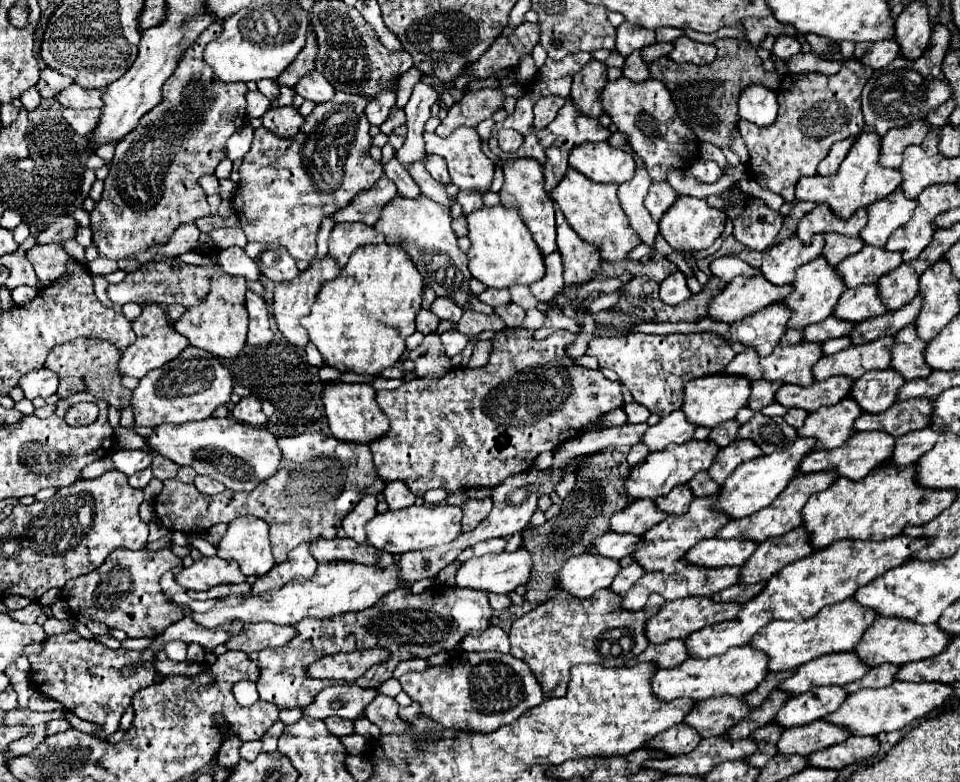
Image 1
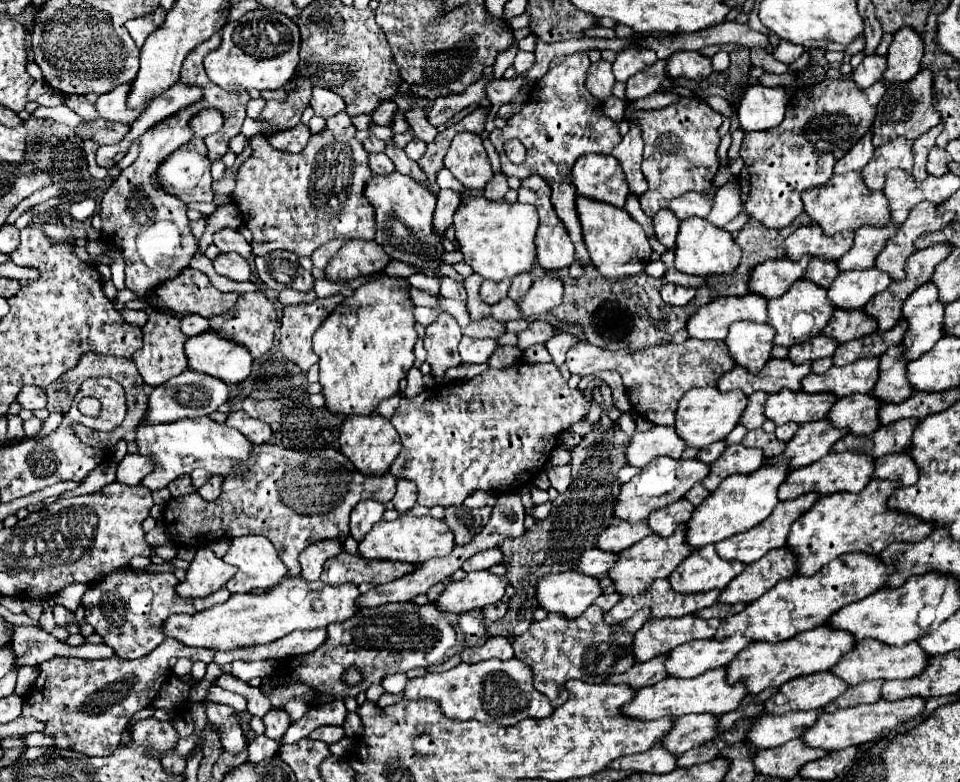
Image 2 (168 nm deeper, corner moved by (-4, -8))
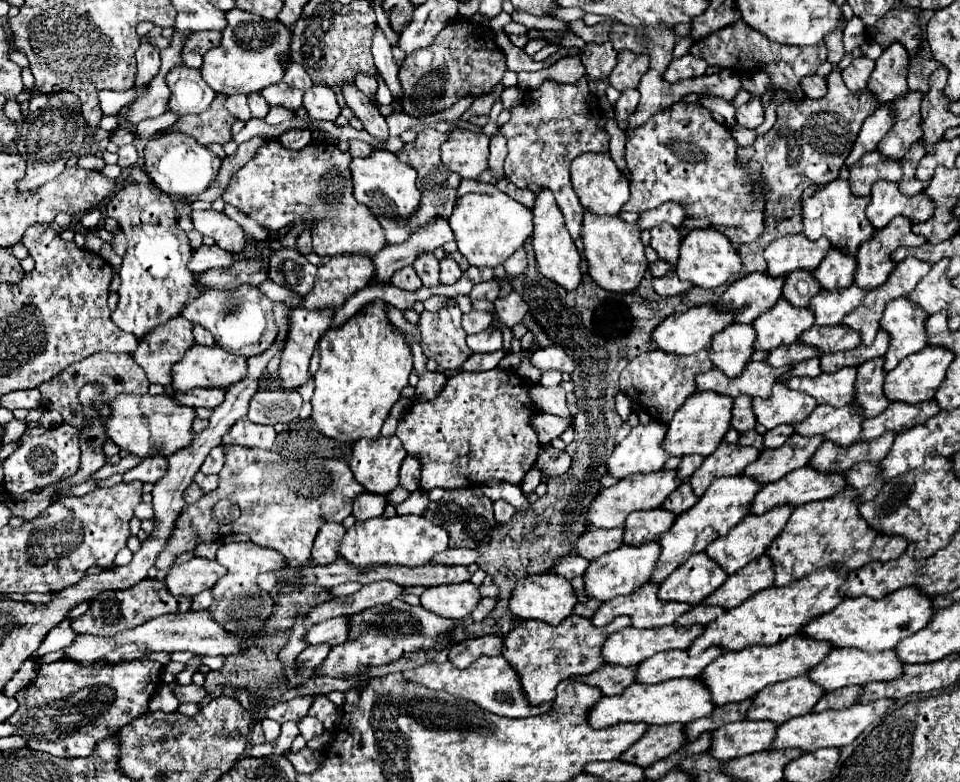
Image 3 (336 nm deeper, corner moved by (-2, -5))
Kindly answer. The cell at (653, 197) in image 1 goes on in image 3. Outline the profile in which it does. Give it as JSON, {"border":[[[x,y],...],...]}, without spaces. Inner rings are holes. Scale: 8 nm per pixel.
{"border":[[[659,225],[659,229],[651,229],[651,247],[657,251],[661,261],[677,265],[681,235],[671,225]]]}

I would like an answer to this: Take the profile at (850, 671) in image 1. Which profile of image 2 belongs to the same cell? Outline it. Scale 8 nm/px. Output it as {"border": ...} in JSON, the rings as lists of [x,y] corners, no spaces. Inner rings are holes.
{"border":[[[831,670],[799,676],[785,682],[775,696],[765,700],[765,712],[785,714],[791,710],[823,708],[847,688],[849,684],[839,676],[833,676]]]}

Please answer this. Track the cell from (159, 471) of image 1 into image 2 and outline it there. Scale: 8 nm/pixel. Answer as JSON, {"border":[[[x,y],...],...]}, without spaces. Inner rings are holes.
{"border":[[[179,476],[179,478],[173,480],[167,488],[169,488],[169,492],[171,492],[173,498],[175,498],[175,496],[185,496],[185,494],[189,494],[189,492],[195,492],[189,476]]]}

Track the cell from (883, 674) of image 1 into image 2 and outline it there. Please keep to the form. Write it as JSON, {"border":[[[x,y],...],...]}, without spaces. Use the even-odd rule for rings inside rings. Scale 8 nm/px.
{"border":[[[873,680],[873,682],[851,686],[845,694],[841,694],[837,700],[833,700],[829,706],[825,706],[825,710],[827,712],[835,712],[839,708],[849,708],[849,706],[857,706],[857,704],[863,704],[863,702],[881,700],[883,682],[885,680]]]}

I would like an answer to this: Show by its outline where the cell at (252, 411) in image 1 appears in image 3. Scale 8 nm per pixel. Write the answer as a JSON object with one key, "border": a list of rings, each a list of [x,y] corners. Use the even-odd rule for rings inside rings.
{"border":[[[243,417],[223,435],[223,443],[225,445],[243,445],[243,447],[271,449],[275,437],[277,437],[277,433],[275,433],[273,427],[255,425],[253,421]]]}

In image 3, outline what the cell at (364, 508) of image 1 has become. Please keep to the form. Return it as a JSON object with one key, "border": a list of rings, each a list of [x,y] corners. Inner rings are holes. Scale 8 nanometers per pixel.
{"border":[[[363,491],[361,495],[355,497],[353,515],[355,515],[357,521],[365,521],[365,519],[371,519],[371,517],[379,517],[383,513],[383,507],[385,507],[385,497]]]}

